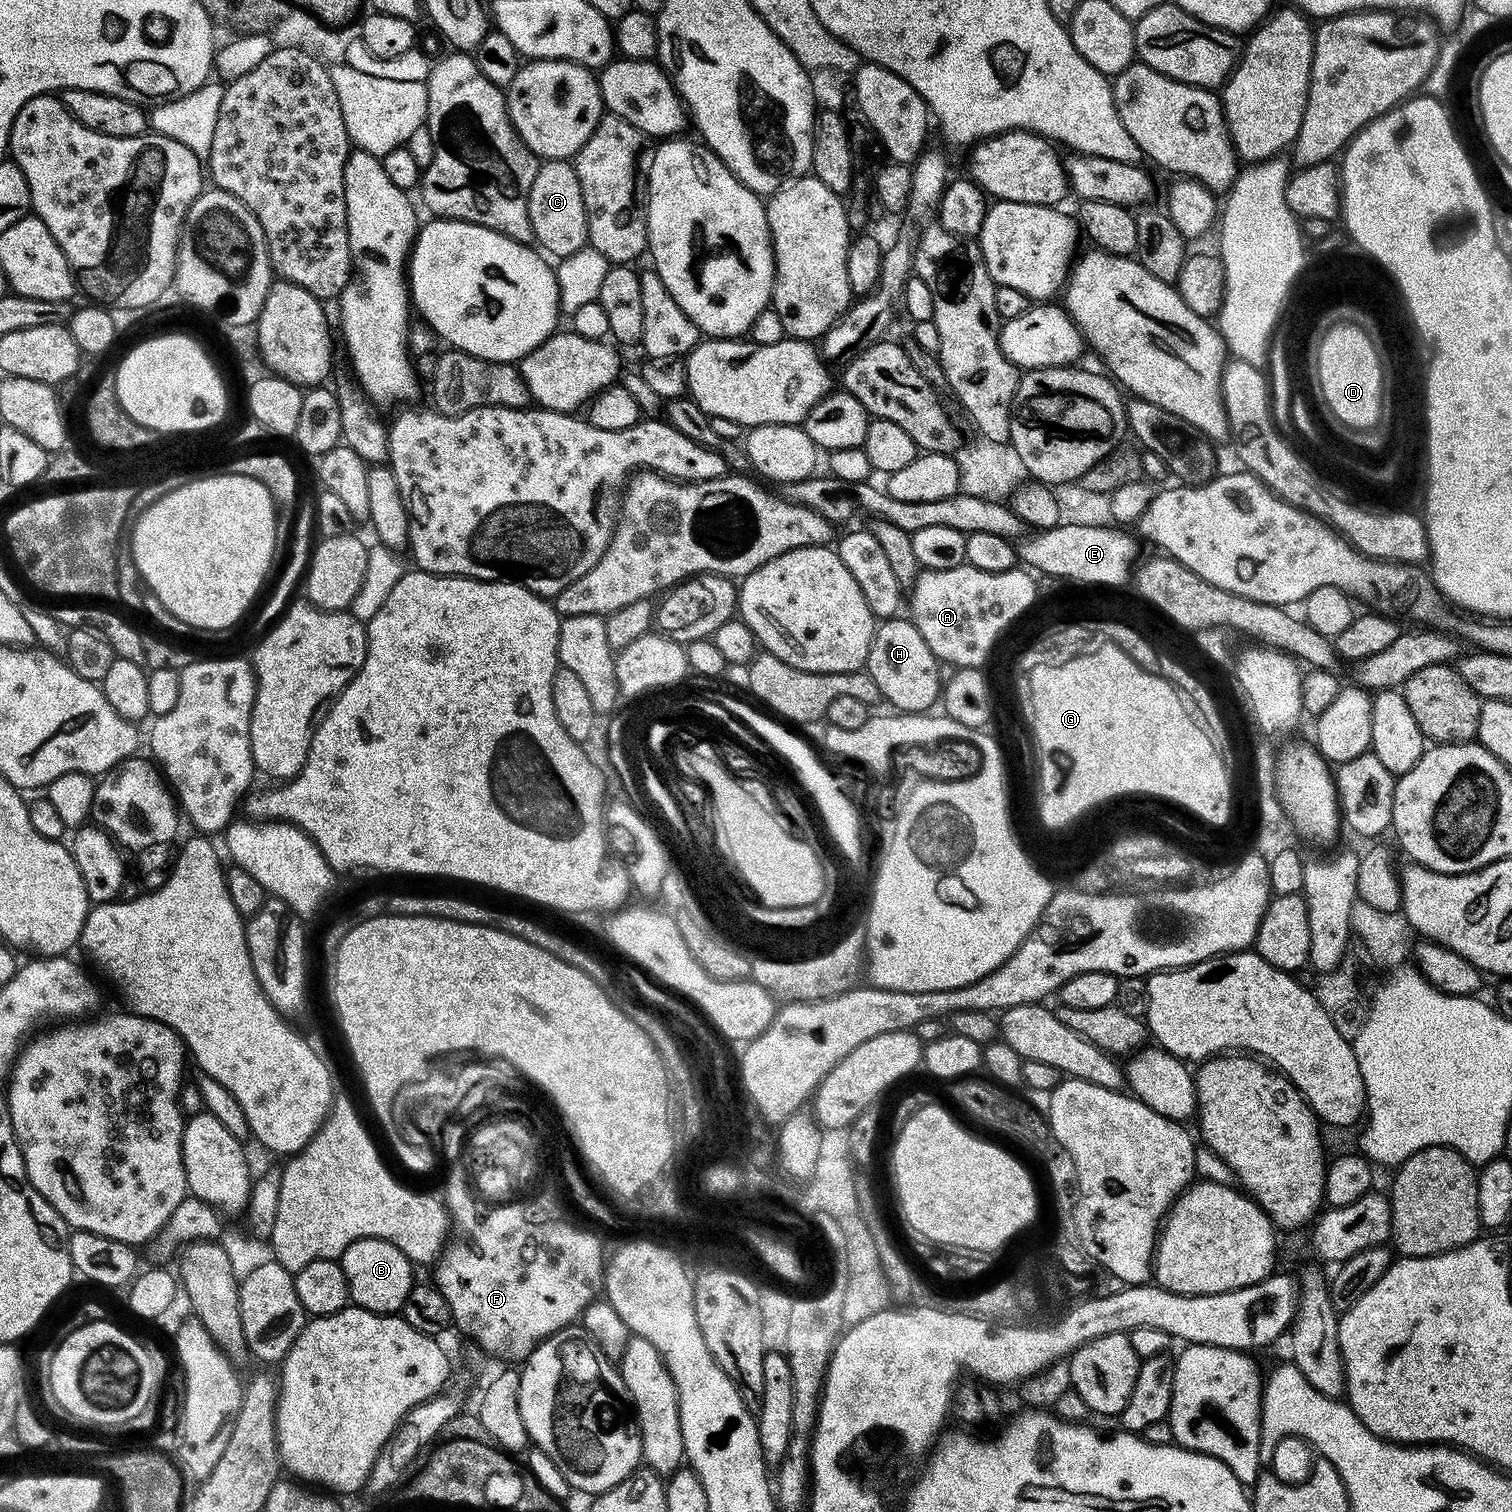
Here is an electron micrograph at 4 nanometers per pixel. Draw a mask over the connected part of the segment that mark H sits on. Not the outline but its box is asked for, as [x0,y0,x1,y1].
[866,618,942,714]

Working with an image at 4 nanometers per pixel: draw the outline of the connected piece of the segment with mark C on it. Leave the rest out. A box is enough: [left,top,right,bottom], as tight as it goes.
[530,160,588,258]

